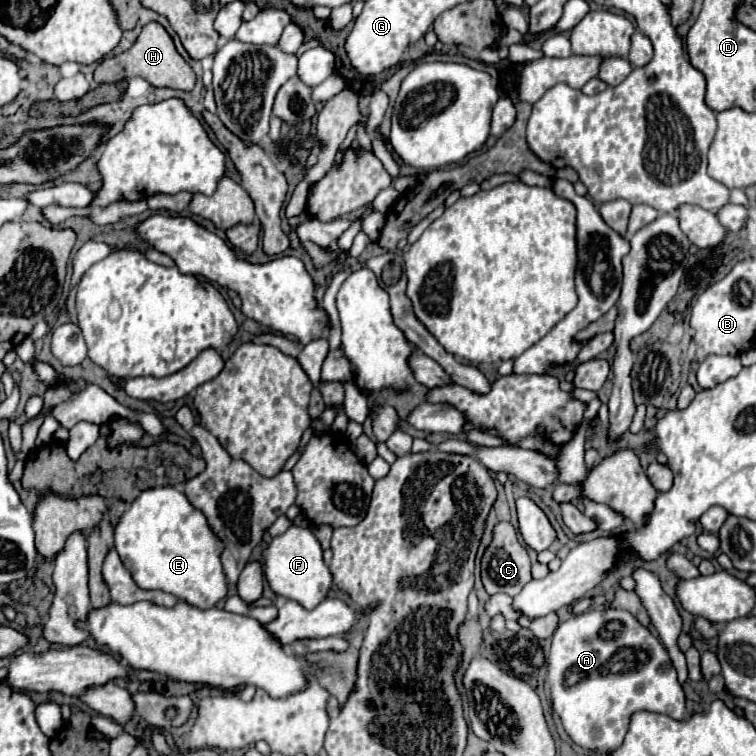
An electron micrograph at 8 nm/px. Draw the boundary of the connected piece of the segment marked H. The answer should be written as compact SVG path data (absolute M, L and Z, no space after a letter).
M160 23L144 25L142 33L138 35L138 39L128 51L114 55L114 57L104 57L94 71L94 81L96 83L116 83L120 79L130 79L136 75L144 77L154 87L172 87L172 89L182 89L182 91L192 91L196 83L196 75L192 67L176 51L172 37L166 33L166 29Z

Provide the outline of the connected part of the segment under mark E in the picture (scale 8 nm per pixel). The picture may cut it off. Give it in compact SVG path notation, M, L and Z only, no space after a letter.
M158 487L142 491L130 507L122 513L114 527L114 549L118 551L124 567L130 571L134 583L140 589L160 589L176 595L178 599L198 609L210 609L226 597L226 577L220 565L220 541L212 537L212 529L204 521L204 513L194 509L184 493L174 487Z

